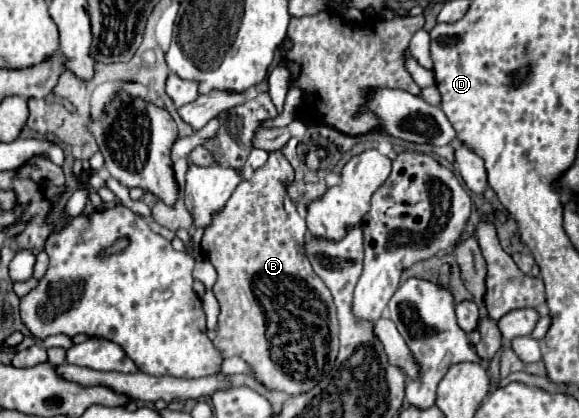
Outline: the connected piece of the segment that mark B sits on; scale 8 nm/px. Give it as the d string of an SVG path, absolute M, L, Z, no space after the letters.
M252 149L246 161L246 173L252 171L254 175L242 181L242 175L230 167L190 165L186 173L184 203L192 213L194 225L206 229L202 235L202 253L218 271L218 281L212 289L220 303L218 333L214 339L218 353L222 357L236 355L244 359L250 365L254 377L266 389L294 395L300 391L310 391L324 377L326 369L332 369L334 365L334 359L338 355L336 307L332 303L330 289L324 285L324 281L320 281L320 277L316 277L316 271L312 269L308 257L304 257L306 221L296 211L296 205L288 199L284 187L294 177L290 163L278 151L272 151L268 157L264 149Z

